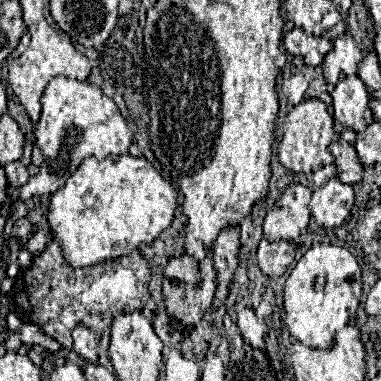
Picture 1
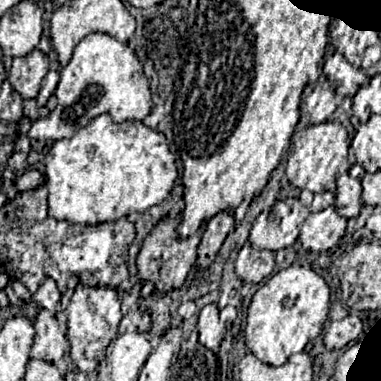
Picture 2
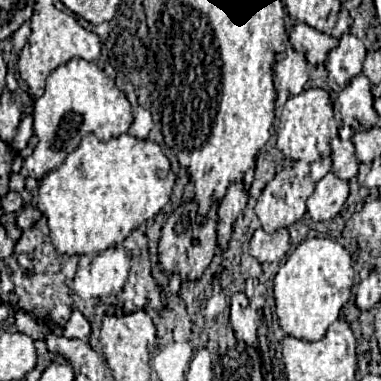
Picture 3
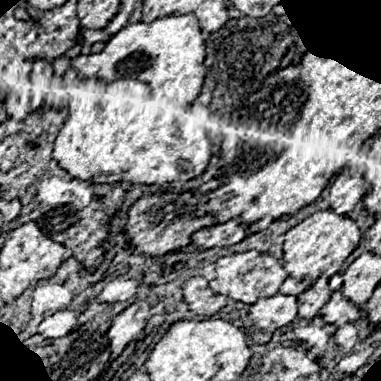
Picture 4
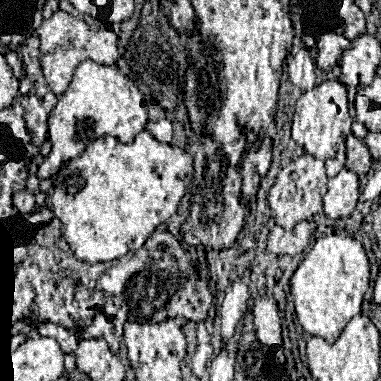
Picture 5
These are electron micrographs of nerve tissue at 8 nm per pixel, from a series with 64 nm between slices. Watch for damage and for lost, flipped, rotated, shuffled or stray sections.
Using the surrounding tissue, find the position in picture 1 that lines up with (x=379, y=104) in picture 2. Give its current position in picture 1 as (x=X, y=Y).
(x=350, y=67)

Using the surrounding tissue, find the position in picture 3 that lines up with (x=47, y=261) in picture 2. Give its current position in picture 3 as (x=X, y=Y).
(x=69, y=294)

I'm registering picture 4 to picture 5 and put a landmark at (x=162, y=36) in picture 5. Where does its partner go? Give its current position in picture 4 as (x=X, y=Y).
(x=264, y=57)

